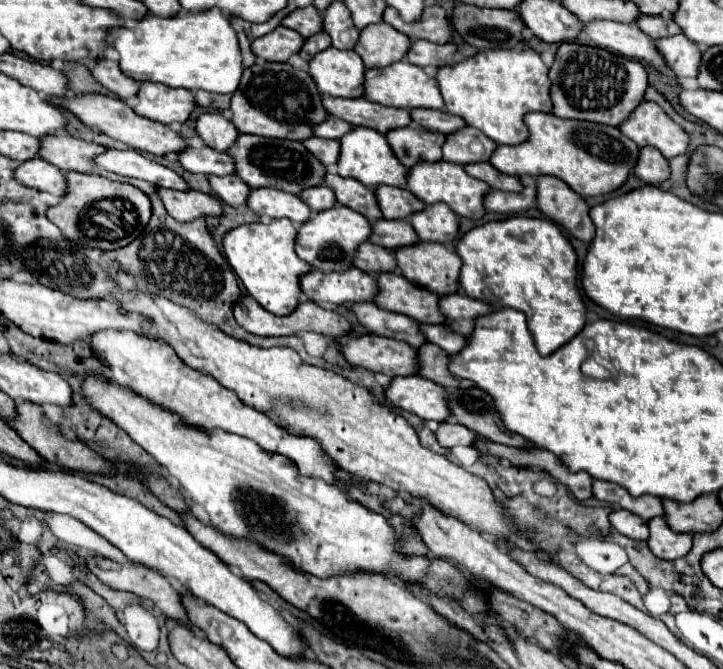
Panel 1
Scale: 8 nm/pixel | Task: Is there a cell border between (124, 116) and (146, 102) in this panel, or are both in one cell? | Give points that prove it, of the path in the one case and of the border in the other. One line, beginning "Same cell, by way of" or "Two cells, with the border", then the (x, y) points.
Two cells, with the border (134, 106), (135, 110), (141, 116), (149, 118), (149, 120), (162, 122), (163, 124), (172, 126)

